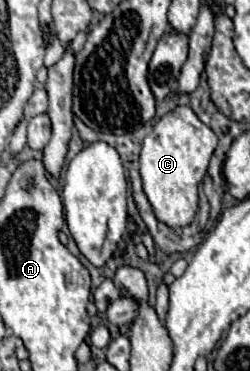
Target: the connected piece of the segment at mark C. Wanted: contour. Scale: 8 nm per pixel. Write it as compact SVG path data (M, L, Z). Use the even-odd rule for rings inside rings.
M177 106L153 124L153 132L143 140L139 166L143 190L161 222L175 228L187 226L193 220L197 212L197 188L207 172L215 146L215 132L203 124L189 106Z

